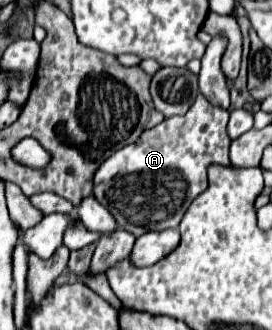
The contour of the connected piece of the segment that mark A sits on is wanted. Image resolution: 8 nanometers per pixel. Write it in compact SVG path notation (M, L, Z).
M199 94L195 104L189 108L185 116L165 118L161 124L145 130L135 144L129 144L111 154L95 172L93 196L113 214L119 228L135 236L141 236L151 230L177 228L189 204L207 188L207 168L211 164L231 166L229 162L231 138L227 136L227 120L229 120L227 110L211 106L205 100L205 96Z

